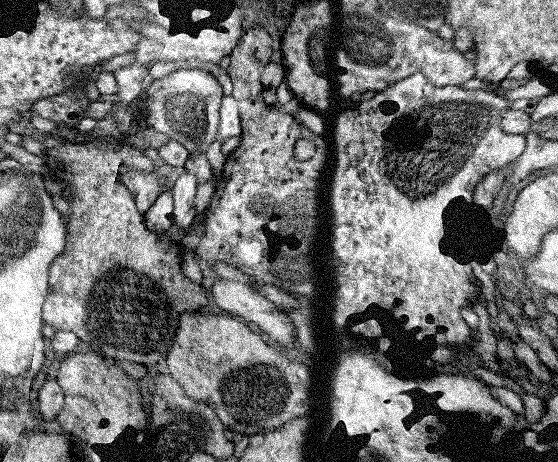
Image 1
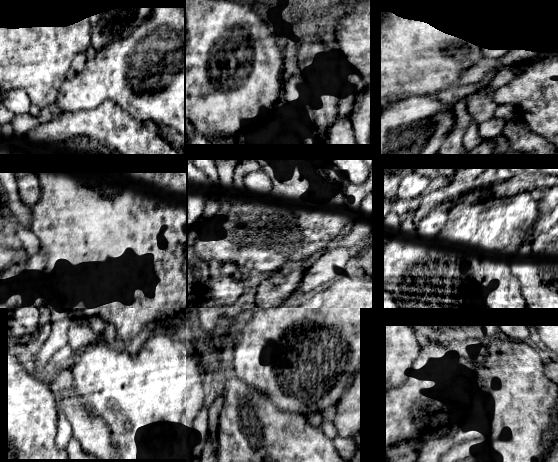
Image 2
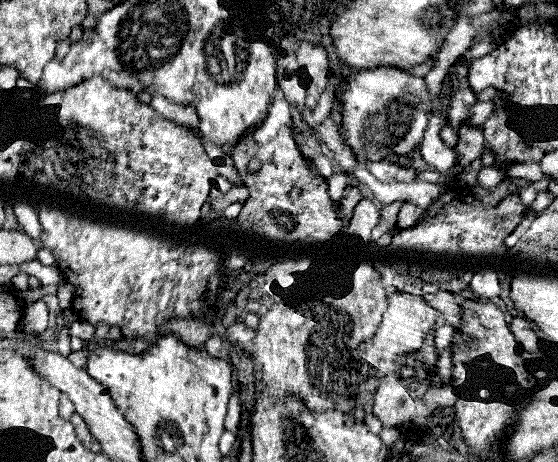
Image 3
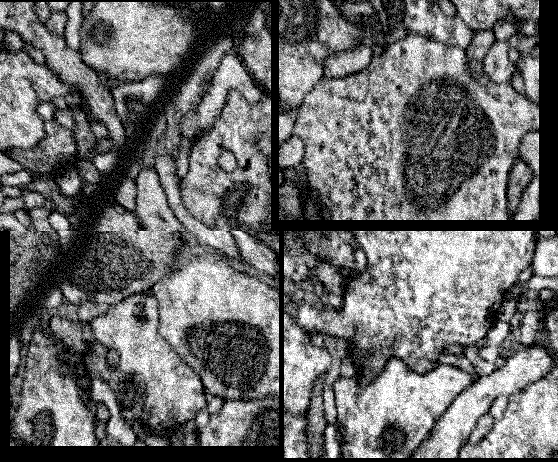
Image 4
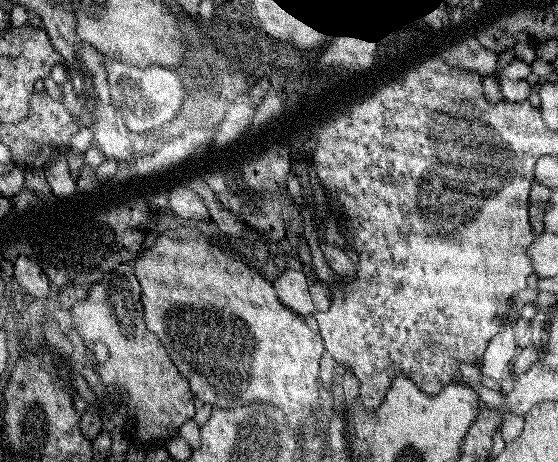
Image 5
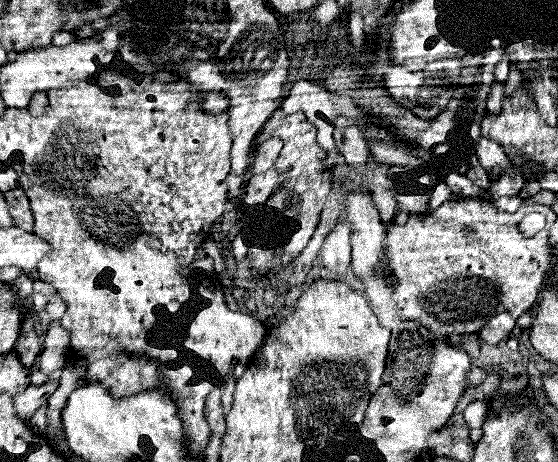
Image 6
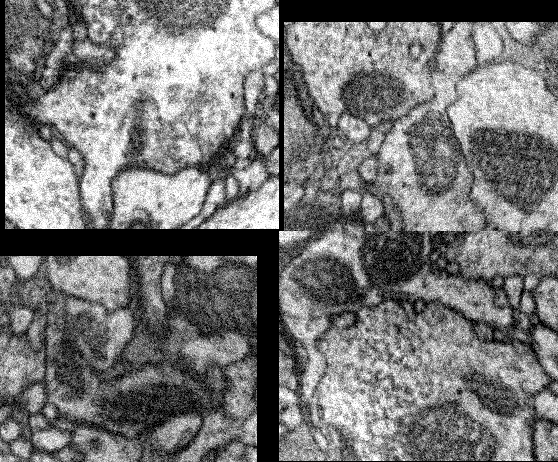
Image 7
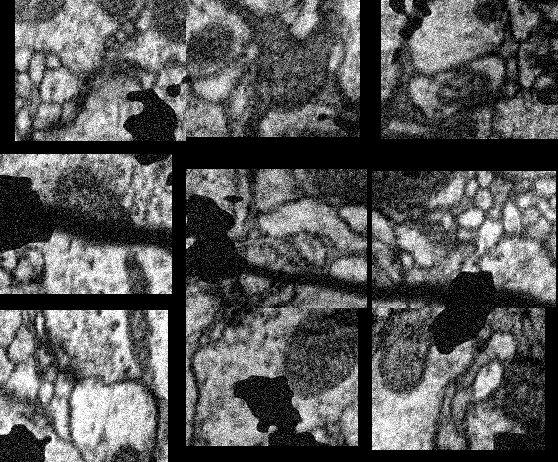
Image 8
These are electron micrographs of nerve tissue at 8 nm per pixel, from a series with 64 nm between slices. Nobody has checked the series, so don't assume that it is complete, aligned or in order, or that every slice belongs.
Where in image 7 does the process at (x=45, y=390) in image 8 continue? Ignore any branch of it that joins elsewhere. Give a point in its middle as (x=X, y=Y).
(x=232, y=191)

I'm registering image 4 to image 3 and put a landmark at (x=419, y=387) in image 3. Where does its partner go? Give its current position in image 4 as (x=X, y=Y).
(x=131, y=405)

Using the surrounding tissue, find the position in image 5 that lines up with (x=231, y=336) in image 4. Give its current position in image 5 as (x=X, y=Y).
(x=213, y=325)

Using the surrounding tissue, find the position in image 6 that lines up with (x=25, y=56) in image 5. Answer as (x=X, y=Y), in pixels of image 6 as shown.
(x=533, y=56)

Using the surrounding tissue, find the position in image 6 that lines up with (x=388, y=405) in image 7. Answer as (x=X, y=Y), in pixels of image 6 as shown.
(x=163, y=201)

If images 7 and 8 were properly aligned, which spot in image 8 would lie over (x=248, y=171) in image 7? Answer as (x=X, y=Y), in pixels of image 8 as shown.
(x=35, y=382)

